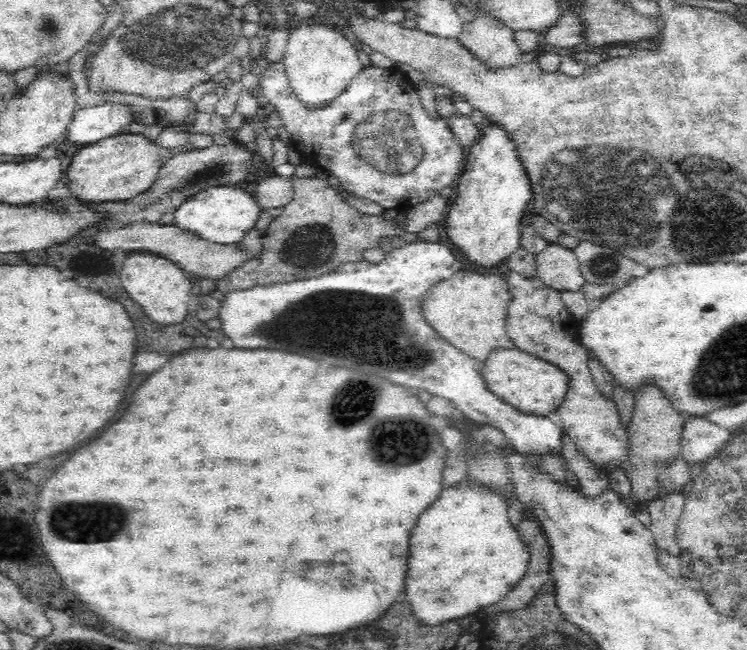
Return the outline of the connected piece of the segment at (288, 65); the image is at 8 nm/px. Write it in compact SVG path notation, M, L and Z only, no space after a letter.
M309 21L289 30L288 46L281 62L290 90L310 112L323 111L346 90L363 67L357 57L357 50L341 32L320 25L312 26Z

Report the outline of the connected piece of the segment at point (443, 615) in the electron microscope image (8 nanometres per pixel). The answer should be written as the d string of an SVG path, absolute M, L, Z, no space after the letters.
M458 482L454 488L444 490L440 498L418 516L408 542L410 558L404 596L410 602L410 608L420 624L435 627L436 624L446 623L446 620L477 613L480 608L496 604L524 576L524 568L528 566L528 552L524 552L524 546L520 544L516 532L508 526L506 510L497 496L470 492L468 487Z

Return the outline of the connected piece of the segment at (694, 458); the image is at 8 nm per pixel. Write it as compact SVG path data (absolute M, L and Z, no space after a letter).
M690 416L681 435L680 457L688 468L695 470L731 438L729 431L704 420L702 416Z

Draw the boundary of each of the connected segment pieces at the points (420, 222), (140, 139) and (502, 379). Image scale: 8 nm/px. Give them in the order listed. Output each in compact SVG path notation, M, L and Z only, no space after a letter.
M434 196L423 203L414 204L402 212L406 215L407 232L422 232L432 224L441 224L445 214L446 199Z
M120 132L85 146L72 156L68 176L65 176L68 180L64 181L70 184L80 200L87 202L120 202L134 198L154 184L163 167L158 147L144 135Z
M516 347L492 348L478 364L478 375L494 396L523 413L545 416L557 410L566 389L564 373L552 364Z

